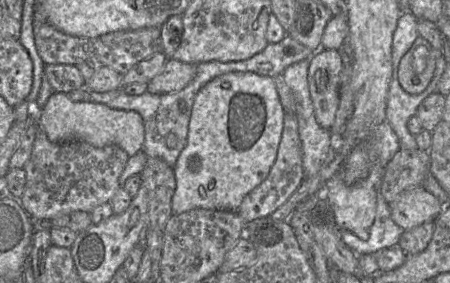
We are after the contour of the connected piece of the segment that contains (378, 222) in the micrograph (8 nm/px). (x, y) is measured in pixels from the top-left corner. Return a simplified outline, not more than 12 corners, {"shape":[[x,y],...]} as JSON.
{"shape":[[378,193],[376,216],[367,241],[340,230],[344,244],[357,256],[398,245],[403,229],[391,218]]}

